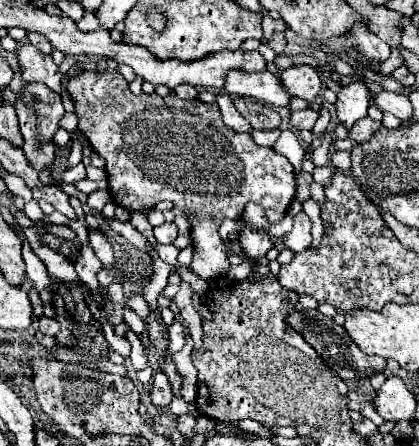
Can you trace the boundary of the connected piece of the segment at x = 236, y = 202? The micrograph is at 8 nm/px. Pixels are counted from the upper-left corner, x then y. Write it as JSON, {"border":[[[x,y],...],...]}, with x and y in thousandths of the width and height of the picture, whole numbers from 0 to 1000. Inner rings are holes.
{"border":[[[196,159],[191,168],[167,177],[162,204],[181,231],[186,294],[200,298],[220,334],[253,357],[248,383],[272,460],[320,478],[320,473],[358,473],[372,464],[372,455],[406,451],[434,478],[444,478],[458,491],[458,549],[463,549],[463,581],[453,603],[487,630],[539,621],[554,599],[549,572],[578,576],[601,599],[616,594],[616,585],[597,581],[582,567],[568,536],[535,540],[520,527],[520,504],[511,504],[501,482],[516,482],[520,496],[535,491],[573,496],[582,491],[582,460],[592,451],[606,451],[630,464],[640,500],[654,504],[673,496],[692,455],[706,442],[706,401],[697,370],[687,365],[683,352],[663,348],[649,330],[616,330],[587,298],[563,298],[535,285],[516,231],[487,231],[477,222],[434,226],[420,217],[420,209],[406,209],[401,217],[382,217],[372,209],[315,213],[301,177],[282,159],[267,164]]]}

